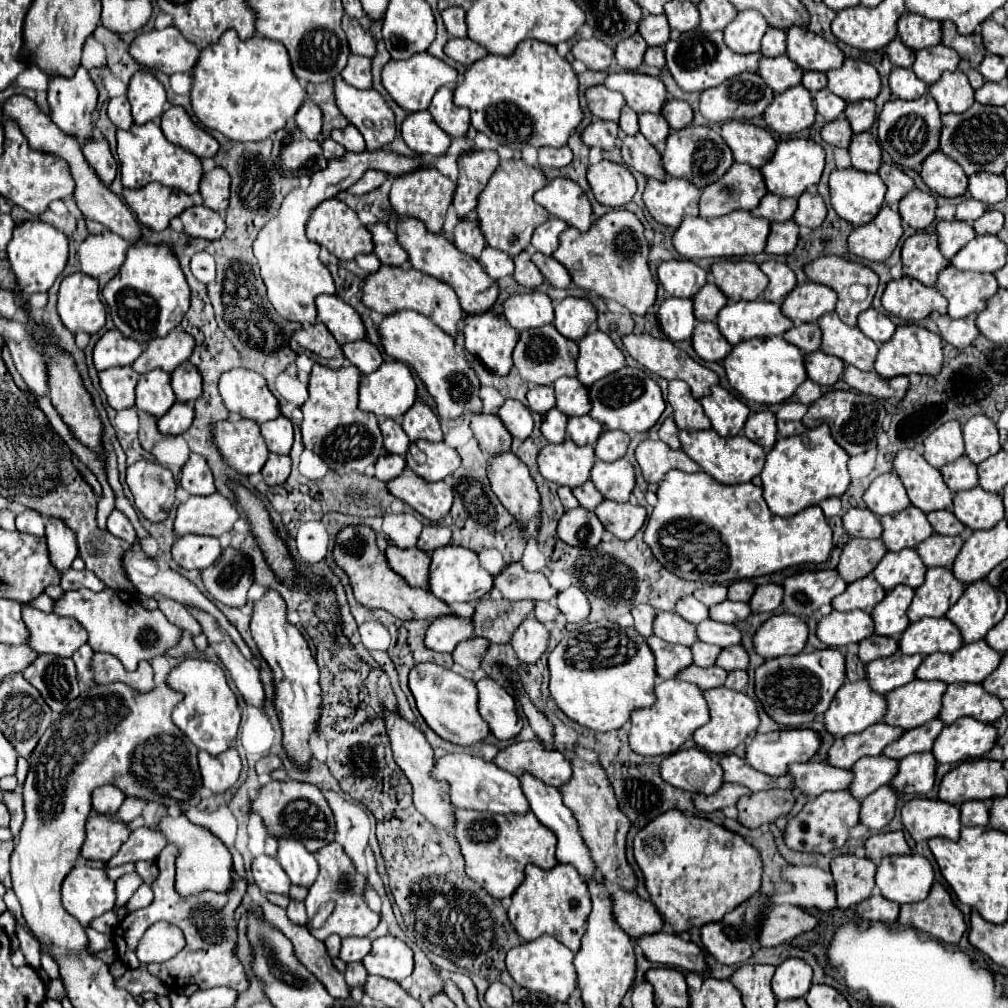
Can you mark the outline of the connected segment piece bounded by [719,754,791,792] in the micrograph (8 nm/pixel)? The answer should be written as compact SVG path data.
M735 754L723 756L719 760L719 764L723 766L723 782L743 784L753 792L761 792L761 790L769 790L769 788L791 788L791 776L771 778L767 774L753 770L743 758L739 758Z

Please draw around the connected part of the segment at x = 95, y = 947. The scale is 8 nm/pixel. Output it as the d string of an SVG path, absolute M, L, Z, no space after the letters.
M87 928L87 936L89 936L89 950L93 950L93 952L101 952L101 950L105 950L105 948L109 948L109 946L113 946L113 940L111 940L111 936L105 936L105 934L99 934L97 930L93 930L93 928Z

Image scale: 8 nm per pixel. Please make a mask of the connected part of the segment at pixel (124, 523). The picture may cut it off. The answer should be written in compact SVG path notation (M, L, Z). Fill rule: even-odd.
M117 508L109 514L109 518L107 518L107 528L109 528L109 532L111 532L113 536L117 536L117 538L121 538L121 540L125 540L125 542L129 542L129 544L135 542L135 530L133 530L129 518L127 518L123 512L119 512Z

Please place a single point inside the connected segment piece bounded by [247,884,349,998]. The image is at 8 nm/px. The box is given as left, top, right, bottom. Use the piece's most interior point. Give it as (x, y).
(311, 953)

